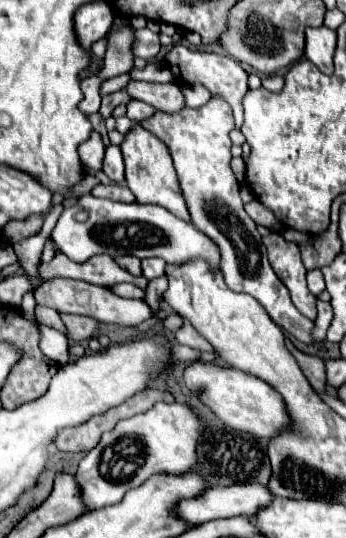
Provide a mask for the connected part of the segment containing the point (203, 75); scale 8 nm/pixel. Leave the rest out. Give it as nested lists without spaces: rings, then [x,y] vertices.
[[[175,43],[173,50],[167,56],[167,64],[175,76],[177,84],[203,84],[209,88],[211,94],[225,96],[225,100],[233,108],[235,128],[240,129],[243,124],[243,108],[241,108],[241,98],[247,92],[247,72],[229,56],[215,54],[215,52],[201,52],[201,50],[189,48],[183,43]]]

